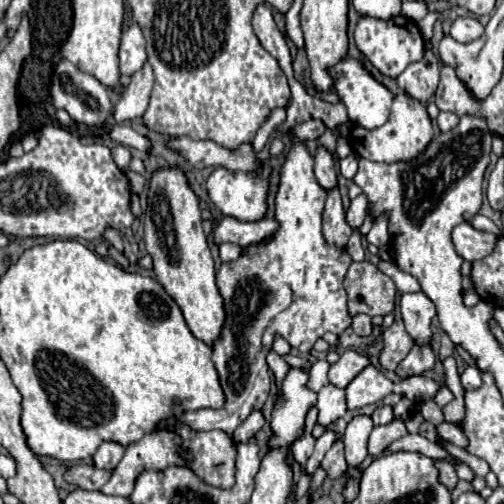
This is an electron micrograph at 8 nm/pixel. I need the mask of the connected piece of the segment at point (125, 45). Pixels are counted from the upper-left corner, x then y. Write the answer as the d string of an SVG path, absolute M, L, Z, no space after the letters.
M134 22L120 40L118 50L118 68L122 76L132 76L136 70L140 70L146 64L146 50L144 50L144 34L140 26Z

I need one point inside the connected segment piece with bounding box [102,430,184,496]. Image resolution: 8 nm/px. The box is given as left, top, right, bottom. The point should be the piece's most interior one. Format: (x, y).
(156, 451)

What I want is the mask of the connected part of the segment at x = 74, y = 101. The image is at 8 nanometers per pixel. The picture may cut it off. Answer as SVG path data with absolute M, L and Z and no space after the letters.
M68 60L58 62L58 66L54 70L54 76L52 76L50 94L52 94L52 102L54 102L56 108L64 108L72 116L74 122L80 122L80 124L86 124L86 126L104 124L106 118L112 112L112 100L110 100L108 88L102 86L92 74L82 72L80 68L76 68Z

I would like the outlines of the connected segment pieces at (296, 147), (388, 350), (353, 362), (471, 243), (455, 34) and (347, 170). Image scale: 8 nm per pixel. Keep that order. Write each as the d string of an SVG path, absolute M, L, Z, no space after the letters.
M292 138L292 148L282 166L280 186L276 194L276 220L280 222L280 228L272 234L272 240L266 246L252 244L238 260L232 262L232 268L228 268L228 264L222 264L222 268L218 270L218 288L224 298L226 324L222 330L222 338L214 344L212 362L220 376L226 402L220 410L202 408L194 412L184 412L180 422L188 424L192 430L218 428L228 434L234 434L234 430L242 424L242 420L246 420L250 412L260 410L264 406L272 384L268 376L266 354L272 348L276 336L286 338L290 346L298 348L300 352L310 352L314 348L314 342L326 332L342 334L350 326L352 318L346 306L346 290L342 286L342 280L348 266L352 264L352 258L346 250L328 244L322 236L324 192L326 190L316 182L314 176L314 158L300 140Z
M396 318L394 324L388 330L384 330L382 338L384 338L384 346L382 346L382 352L378 356L380 366L384 370L394 370L412 348L412 338L404 328L402 318Z
M346 350L340 356L340 360L330 366L328 378L334 386L346 388L368 364L370 364L370 358L366 354L360 354L356 350Z
M464 222L458 224L452 232L452 242L456 246L456 250L460 252L460 256L468 262L480 260L484 256L488 256L498 242L498 234L492 232L480 232L476 230L472 224Z
M470 16L456 18L450 28L450 36L458 42L476 40L476 36L480 36L480 32L484 32L484 26L476 18L470 18Z
M354 154L344 158L344 160L340 160L340 172L342 172L344 178L354 178L356 168L358 168L358 158Z

